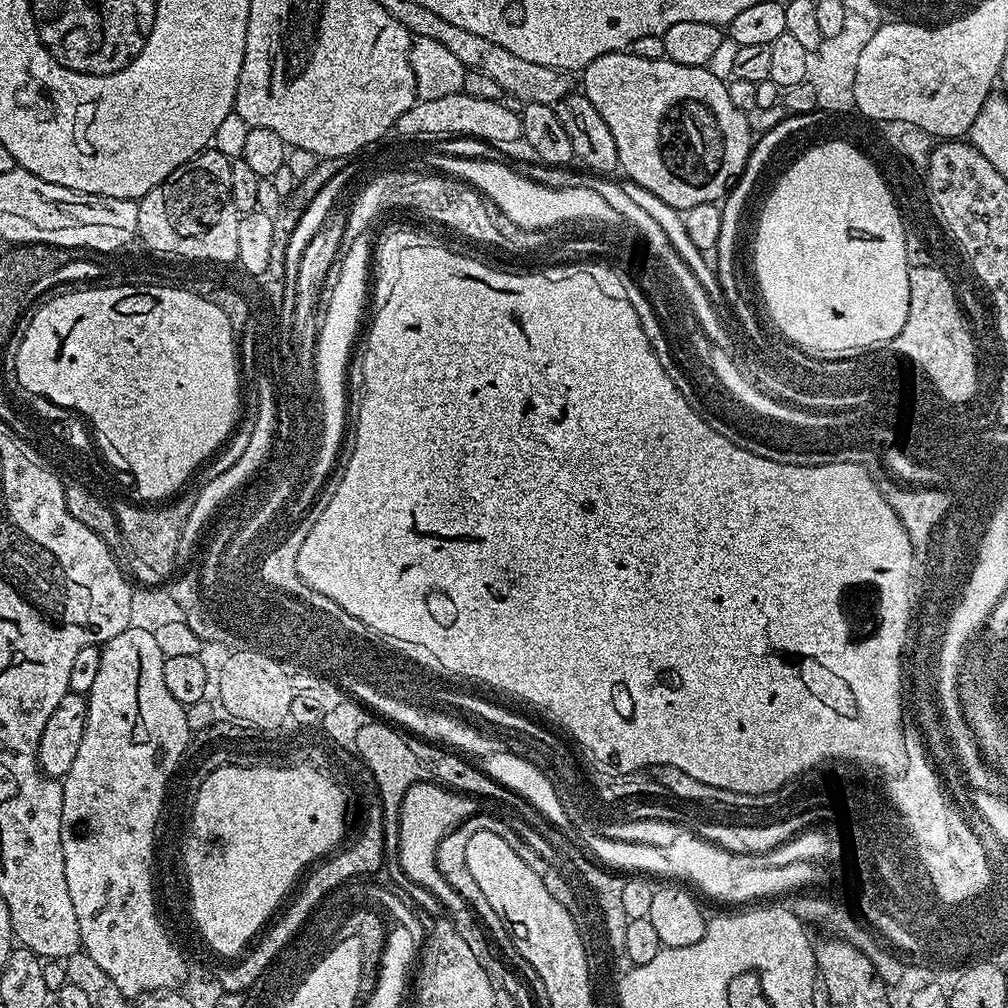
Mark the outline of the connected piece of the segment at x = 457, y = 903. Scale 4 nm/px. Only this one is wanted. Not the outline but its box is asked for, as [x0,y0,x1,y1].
[398,782,477,917]

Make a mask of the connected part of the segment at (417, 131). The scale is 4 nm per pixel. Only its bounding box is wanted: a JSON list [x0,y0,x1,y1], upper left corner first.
[396,91,521,146]

